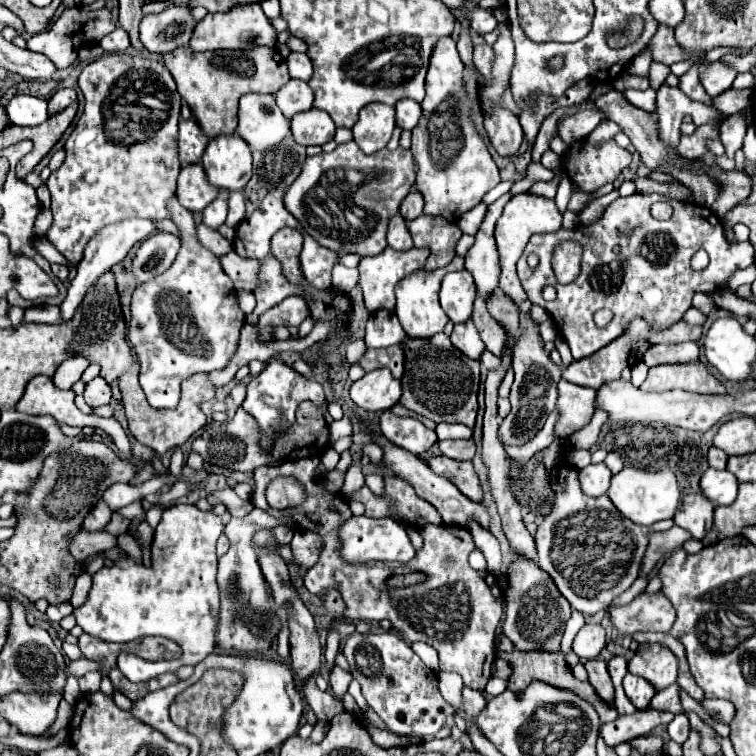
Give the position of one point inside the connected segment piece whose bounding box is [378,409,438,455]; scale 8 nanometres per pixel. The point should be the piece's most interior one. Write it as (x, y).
(406, 432)

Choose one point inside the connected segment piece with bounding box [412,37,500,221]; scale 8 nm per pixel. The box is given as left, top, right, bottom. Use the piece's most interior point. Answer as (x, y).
(453, 168)

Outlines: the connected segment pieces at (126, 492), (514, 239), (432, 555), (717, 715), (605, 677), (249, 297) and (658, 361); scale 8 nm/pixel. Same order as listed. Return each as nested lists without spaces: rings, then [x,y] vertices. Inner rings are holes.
[[[170,473],[165,476],[153,477],[150,481],[142,483],[142,485],[130,485],[130,483],[114,483],[112,487],[106,489],[104,493],[104,501],[108,503],[108,507],[112,511],[118,511],[120,507],[136,501],[136,499],[142,499],[150,493],[156,493],[158,489],[162,489],[164,485],[174,485],[178,481],[178,477],[174,477]]]
[[[514,195],[506,207],[502,217],[498,219],[496,225],[496,245],[498,245],[498,253],[500,253],[500,281],[498,287],[512,297],[514,303],[520,303],[524,299],[528,299],[526,291],[520,285],[520,279],[516,275],[516,261],[520,259],[528,239],[534,233],[552,233],[558,231],[558,227],[562,225],[562,213],[558,211],[554,199],[540,199],[536,195]]]
[[[314,455],[312,459],[300,459],[300,461],[288,461],[280,467],[258,467],[254,471],[254,507],[260,507],[276,517],[294,517],[296,527],[300,527],[300,519],[306,517],[308,529],[316,531],[324,539],[324,549],[318,559],[318,565],[310,567],[304,573],[304,585],[310,593],[322,597],[328,589],[340,591],[342,601],[346,603],[346,611],[342,613],[348,621],[382,621],[388,619],[392,627],[404,637],[404,641],[424,641],[432,645],[438,651],[440,659],[440,671],[454,671],[460,673],[464,679],[464,685],[470,689],[484,689],[488,679],[492,677],[492,663],[496,659],[496,627],[504,615],[504,597],[502,591],[493,581],[493,586],[486,583],[486,577],[478,571],[474,571],[468,565],[468,555],[476,549],[472,535],[466,527],[446,527],[446,525],[428,524],[418,529],[424,547],[416,551],[412,561],[408,565],[388,565],[386,563],[364,563],[364,565],[352,565],[344,563],[340,559],[340,537],[338,529],[352,517],[352,511],[348,507],[348,501],[342,499],[342,495],[328,495],[324,493],[324,483],[314,475],[314,469],[318,467],[320,457]],[[276,477],[296,477],[298,483],[306,487],[306,493],[312,493],[300,503],[300,507],[292,509],[272,509],[266,501],[266,487]],[[344,503],[344,505],[340,505]],[[336,529],[336,537],[334,537]],[[346,565],[346,573],[344,573]],[[410,571],[422,571],[428,575],[424,583],[412,585],[412,587],[400,587],[390,589],[386,587],[386,581],[392,575],[398,573],[410,573]]]
[[[704,699],[700,703],[706,707],[706,711],[716,721],[722,721],[722,723],[730,723],[732,717],[734,717],[734,713],[736,713],[734,711],[734,705],[730,701],[726,701],[726,699]]]
[[[592,659],[584,663],[586,671],[588,671],[588,681],[590,685],[596,689],[596,693],[600,695],[600,699],[604,699],[610,707],[612,707],[612,695],[614,695],[614,687],[610,681],[610,675],[606,671],[606,661],[602,659]]]
[[[236,291],[236,299],[238,299],[238,307],[248,315],[254,311],[256,307],[256,297],[252,291]]]
[[[688,341],[688,343],[660,343],[660,345],[652,345],[642,361],[648,367],[656,367],[656,365],[666,365],[666,363],[690,363],[690,361],[698,361],[698,345]]]

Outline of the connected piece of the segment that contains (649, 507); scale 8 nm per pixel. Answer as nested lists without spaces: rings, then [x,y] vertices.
[[[626,467],[612,477],[612,485],[606,495],[610,497],[614,507],[622,515],[626,515],[632,523],[646,525],[646,527],[650,527],[652,523],[662,521],[662,519],[672,519],[676,513],[676,507],[680,503],[680,489],[676,483],[676,475],[670,469],[650,471],[650,469]]]

